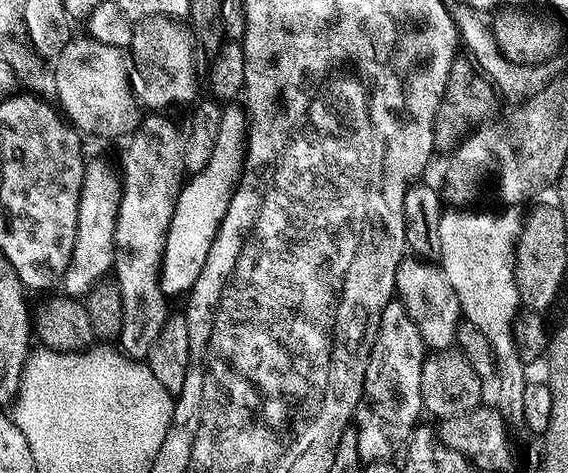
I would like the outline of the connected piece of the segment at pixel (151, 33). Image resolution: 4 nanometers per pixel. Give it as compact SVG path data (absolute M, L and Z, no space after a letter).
M152 17L133 30L132 61L137 76L138 73L142 76L142 85L146 88L143 93L141 90L140 101L145 108L146 105L150 108L147 110L166 111L169 105L182 105L185 101L195 100L198 73L194 70L194 49L193 32L173 17Z

